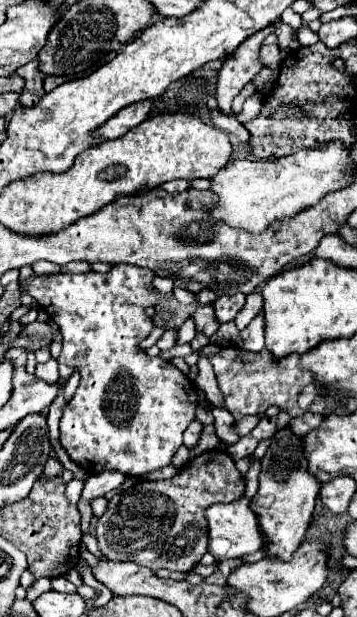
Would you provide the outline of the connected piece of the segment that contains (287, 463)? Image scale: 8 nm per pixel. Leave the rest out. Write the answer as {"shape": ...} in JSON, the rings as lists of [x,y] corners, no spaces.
{"shape":[[[282,428],[270,440],[272,440],[272,446],[262,458],[260,488],[258,488],[258,494],[250,500],[250,508],[258,516],[260,530],[266,538],[266,546],[268,546],[266,556],[286,562],[288,558],[292,558],[292,552],[300,546],[310,526],[312,510],[320,492],[320,482],[306,470],[302,438]]]}

